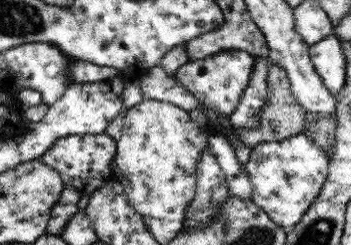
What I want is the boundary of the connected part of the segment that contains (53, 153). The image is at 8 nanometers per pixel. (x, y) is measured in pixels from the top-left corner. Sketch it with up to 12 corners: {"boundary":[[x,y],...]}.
{"boundary":[[107,133],[59,138],[42,154],[64,184],[90,196],[113,179]]}

